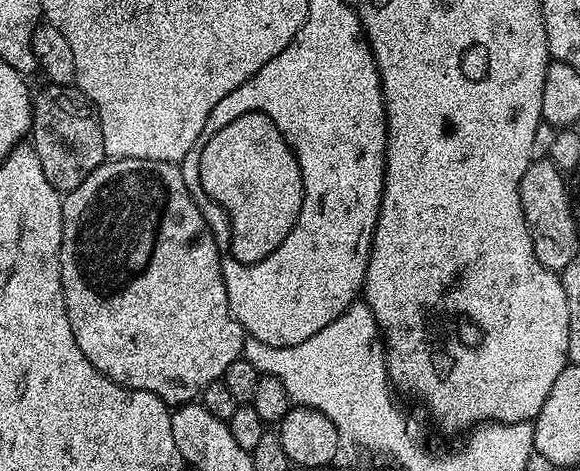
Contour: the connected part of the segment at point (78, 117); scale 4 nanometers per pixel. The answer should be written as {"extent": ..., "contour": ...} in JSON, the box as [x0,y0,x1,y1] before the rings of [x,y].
{"extent":[31,83,107,194],"contour":[[[46,83],[41,93],[32,97],[33,126],[31,143],[39,154],[39,166],[47,174],[47,182],[62,194],[67,194],[94,172],[107,157],[103,146],[103,130],[95,106],[81,93],[80,88],[68,84]]]}

